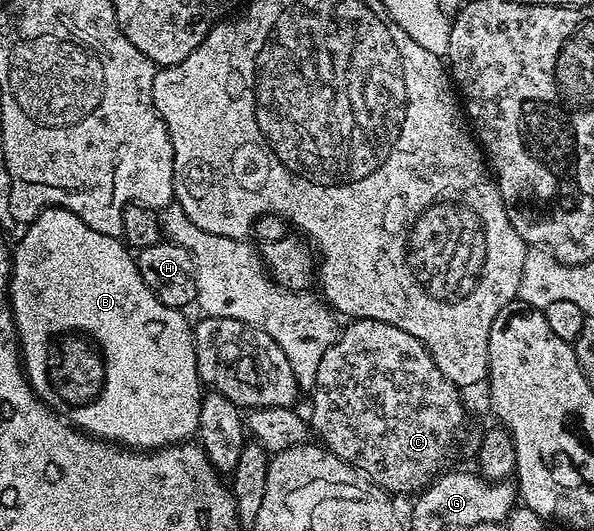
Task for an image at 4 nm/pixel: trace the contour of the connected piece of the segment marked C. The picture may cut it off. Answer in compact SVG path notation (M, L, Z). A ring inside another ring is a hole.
M354 318L347 324L350 325L339 331L338 340L320 358L308 423L329 452L358 469L378 487L391 494L417 493L439 475L442 459L453 446L454 435L462 428L466 416L462 409L463 393L440 374L440 366L436 366L430 351L412 334L379 320Z

